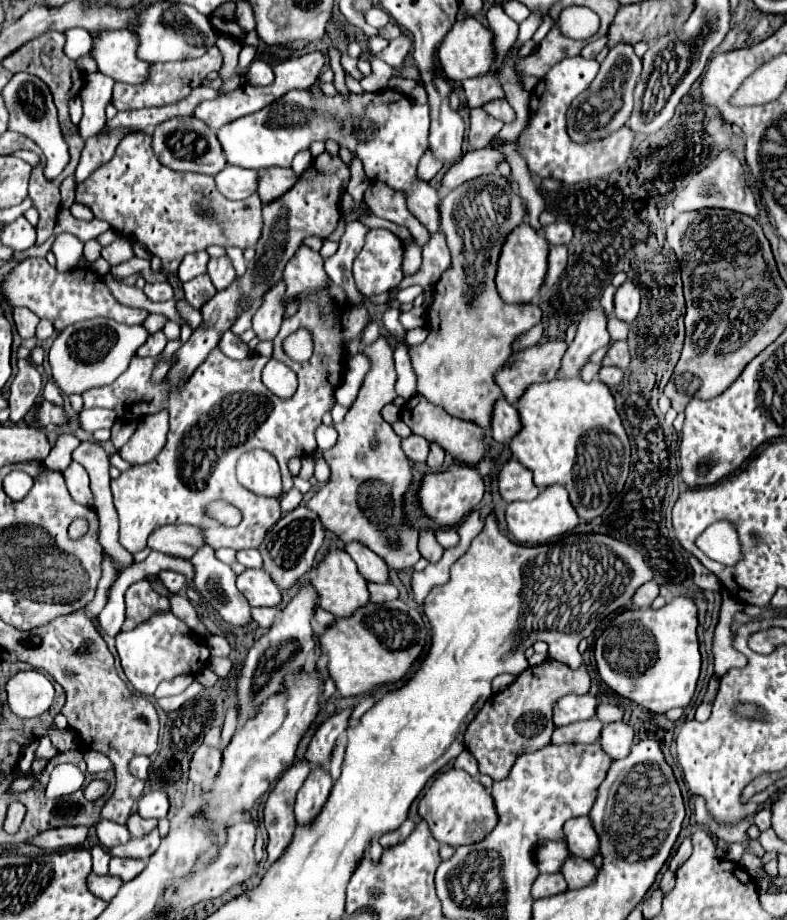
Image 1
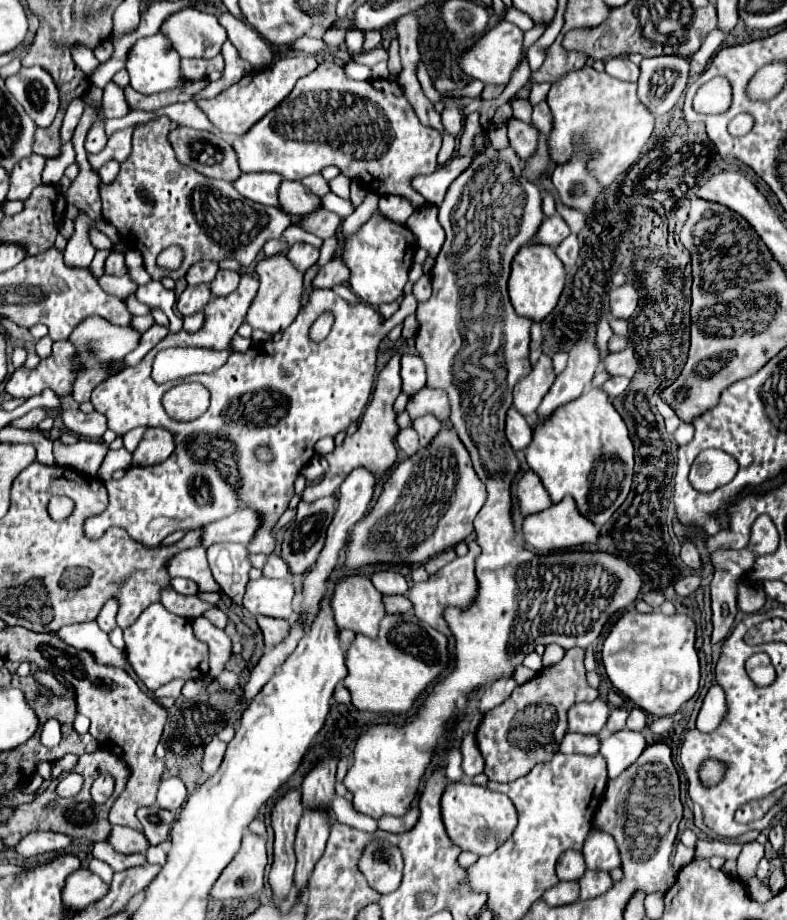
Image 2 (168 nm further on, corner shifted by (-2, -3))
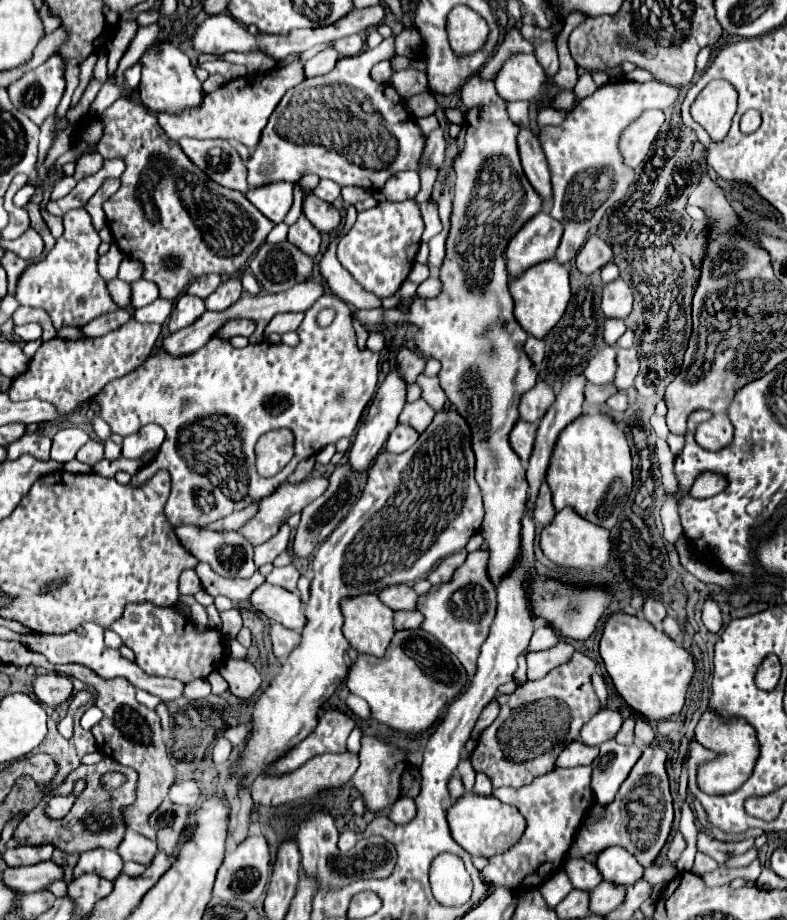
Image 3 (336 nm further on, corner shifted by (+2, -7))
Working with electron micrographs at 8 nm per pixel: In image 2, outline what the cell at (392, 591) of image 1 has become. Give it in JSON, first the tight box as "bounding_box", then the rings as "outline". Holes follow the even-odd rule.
{"bounding_box":[383,594,413,614],"outline":[[[395,594],[395,596],[383,596],[383,604],[387,614],[403,614],[413,608],[409,598],[405,594]]]}

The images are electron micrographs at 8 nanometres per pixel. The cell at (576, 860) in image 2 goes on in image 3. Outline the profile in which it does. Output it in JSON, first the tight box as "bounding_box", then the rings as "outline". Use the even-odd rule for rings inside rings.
{"bounding_box":[565,860,603,892],"outline":[[[571,860],[565,864],[565,868],[567,868],[567,874],[577,890],[591,892],[603,880],[597,866],[589,860]]]}

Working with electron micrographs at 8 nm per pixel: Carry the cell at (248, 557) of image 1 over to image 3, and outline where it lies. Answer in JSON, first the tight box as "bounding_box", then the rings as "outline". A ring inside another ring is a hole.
{"bounding_box":[267,564,299,592],"outline":[[[293,564],[291,566],[285,566],[285,568],[275,568],[267,576],[267,582],[269,584],[281,586],[281,588],[291,590],[291,592],[297,592],[297,580],[299,580],[299,570]]]}

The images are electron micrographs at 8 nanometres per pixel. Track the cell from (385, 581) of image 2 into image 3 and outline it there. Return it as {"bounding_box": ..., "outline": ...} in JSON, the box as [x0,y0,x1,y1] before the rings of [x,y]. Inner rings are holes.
{"bounding_box":[379,584,417,610],"outline":[[[405,584],[379,592],[379,600],[383,600],[383,604],[387,604],[391,610],[417,610],[417,598],[417,592]]]}

